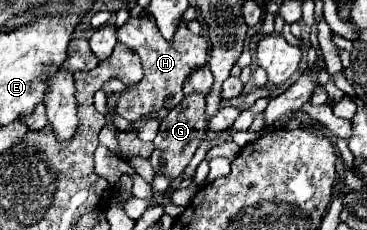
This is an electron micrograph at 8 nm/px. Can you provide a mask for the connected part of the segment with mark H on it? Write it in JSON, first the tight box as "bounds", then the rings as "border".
{"bounds":[102,16,210,122],"border":[[[142,16],[142,18],[128,18],[128,22],[124,26],[116,28],[116,36],[118,42],[128,44],[128,48],[132,52],[136,52],[140,56],[140,62],[144,66],[144,78],[140,80],[140,84],[136,88],[126,88],[126,86],[118,79],[112,78],[108,80],[102,87],[106,96],[120,92],[120,104],[116,106],[118,116],[134,122],[144,114],[150,112],[160,112],[162,108],[174,108],[182,98],[182,86],[184,82],[190,78],[190,74],[202,66],[208,64],[208,54],[210,54],[210,44],[204,36],[196,36],[188,30],[186,20],[182,18],[172,42],[164,40],[154,16]]]}

